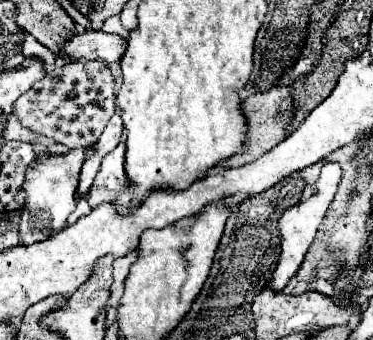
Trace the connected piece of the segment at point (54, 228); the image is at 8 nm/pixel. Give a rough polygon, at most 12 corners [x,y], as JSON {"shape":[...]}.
{"shape":[[86,149],[26,171],[22,245],[66,227]]}

